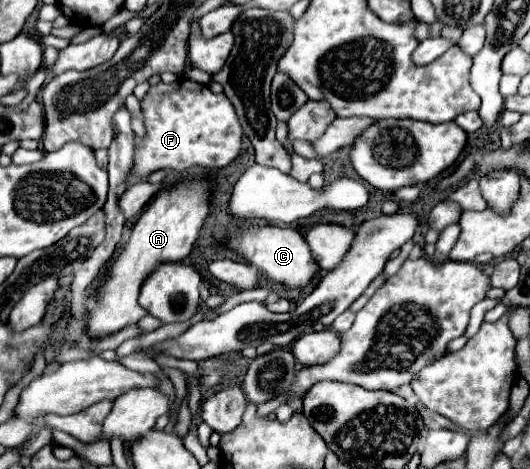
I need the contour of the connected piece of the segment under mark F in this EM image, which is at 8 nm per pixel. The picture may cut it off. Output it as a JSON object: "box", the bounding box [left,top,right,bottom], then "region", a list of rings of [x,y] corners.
{"box":[130,79,242,179],"region":[[[188,79],[168,85],[160,81],[148,89],[140,105],[146,133],[138,141],[134,165],[130,169],[136,179],[144,179],[160,169],[178,173],[196,165],[220,169],[230,165],[240,155],[242,127],[230,99],[224,93],[214,95],[206,85]]]}

